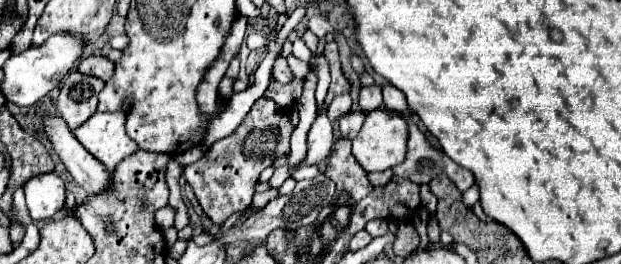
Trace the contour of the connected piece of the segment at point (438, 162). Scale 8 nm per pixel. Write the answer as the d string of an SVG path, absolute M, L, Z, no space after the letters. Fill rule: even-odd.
M404 116L404 120L410 126L408 152L406 160L394 166L394 174L408 178L416 184L428 184L438 172L444 172L460 192L466 192L474 184L474 176L468 170L462 170L462 166L458 166L454 160L446 158L442 150L434 150L408 116Z

